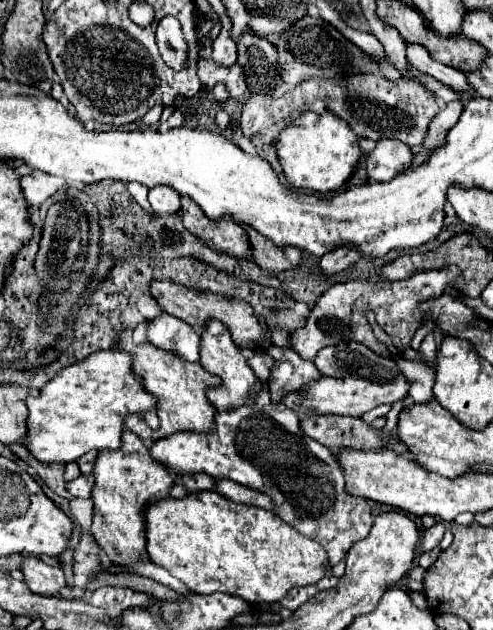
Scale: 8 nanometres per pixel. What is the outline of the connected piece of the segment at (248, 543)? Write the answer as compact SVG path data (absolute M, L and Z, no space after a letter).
M213 491L213 493L193 493L185 499L161 499L161 501L155 501L149 505L147 509L147 553L149 553L149 559L155 563L155 565L161 565L165 569L169 569L169 573L177 579L181 579L189 589L193 589L195 593L199 595L211 595L211 593L229 593L229 595L235 595L235 597L241 597L245 599L247 603L277 603L281 599L285 599L289 595L291 589L295 587L305 587L305 585L315 585L319 583L329 567L325 565L327 563L327 553L325 549L321 549L321 545L317 545L317 541L297 533L297 529L293 529L291 525L287 525L283 519L279 519L275 513L271 511L265 511L265 509L259 509L259 507L249 507L249 505L241 505L241 503L235 503L227 497L223 497L221 493Z

